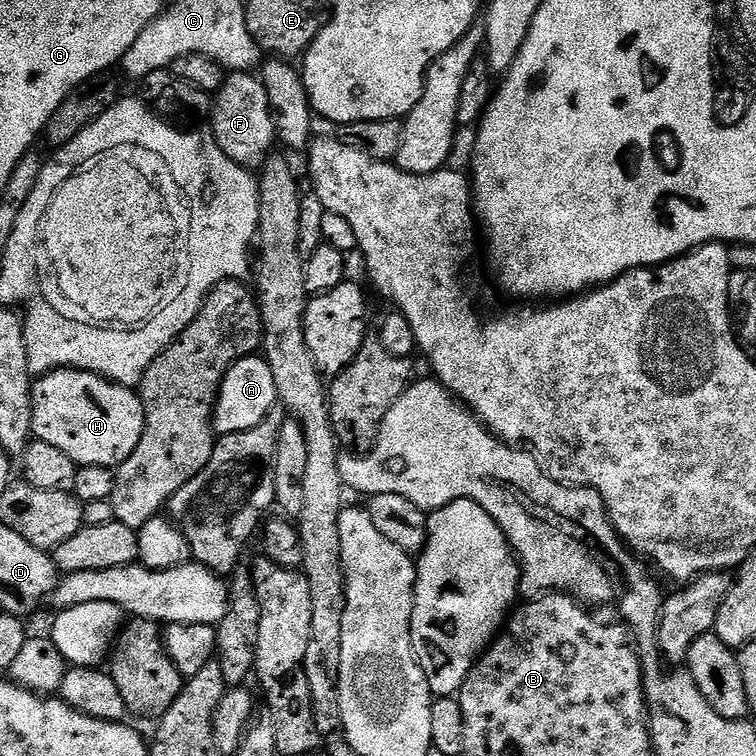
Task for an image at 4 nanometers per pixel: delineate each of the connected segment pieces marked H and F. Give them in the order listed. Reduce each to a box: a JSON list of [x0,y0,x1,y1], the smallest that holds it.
[[32,368,144,468],[210,72,278,170]]

